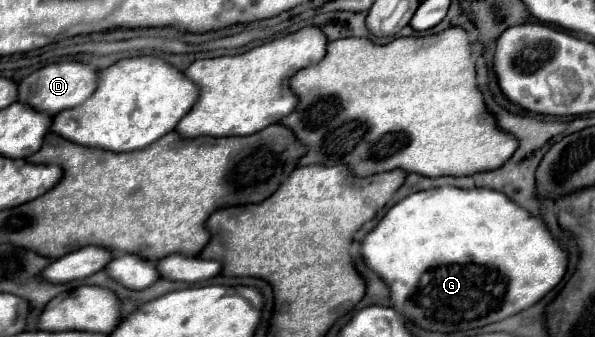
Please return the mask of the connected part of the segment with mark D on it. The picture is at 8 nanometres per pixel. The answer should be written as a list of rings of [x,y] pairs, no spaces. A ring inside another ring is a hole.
[[[58,62],[26,76],[18,84],[18,102],[34,108],[36,112],[46,112],[50,116],[56,116],[56,112],[62,112],[64,108],[74,108],[76,104],[88,100],[88,96],[92,96],[92,92],[96,90],[96,84],[98,84],[98,72],[92,66],[80,62]]]

